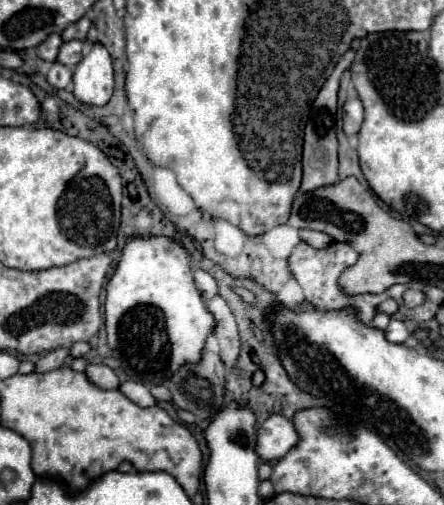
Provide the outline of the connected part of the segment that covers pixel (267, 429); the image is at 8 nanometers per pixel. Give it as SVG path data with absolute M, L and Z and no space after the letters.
M271 414L257 430L255 452L265 462L273 462L283 458L297 444L297 440L297 432L289 418L281 414Z

